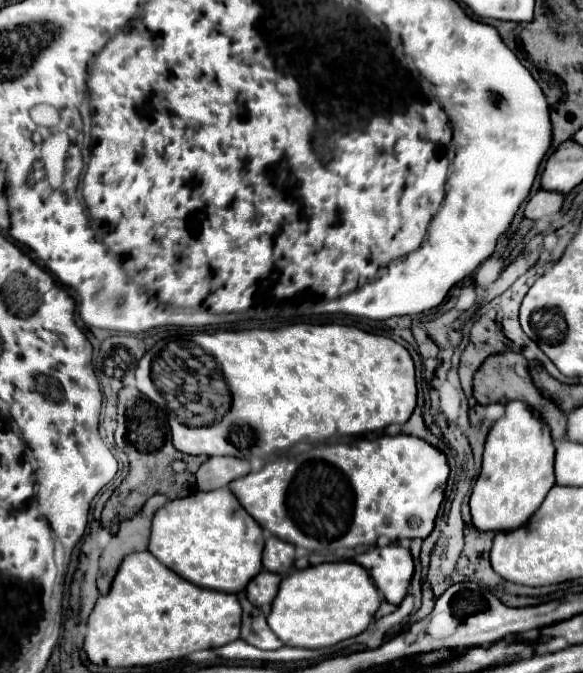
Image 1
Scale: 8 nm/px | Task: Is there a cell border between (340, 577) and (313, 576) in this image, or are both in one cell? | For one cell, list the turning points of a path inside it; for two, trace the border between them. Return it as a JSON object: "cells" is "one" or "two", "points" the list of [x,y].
{"cells":"one","points":[[329,567]]}

